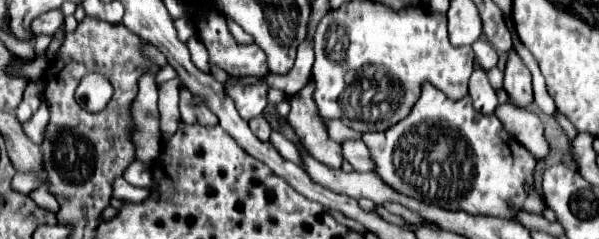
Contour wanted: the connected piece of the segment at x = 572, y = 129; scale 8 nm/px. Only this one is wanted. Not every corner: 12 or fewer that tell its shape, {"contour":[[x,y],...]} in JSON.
{"contour":[[555,112],[555,120],[570,142],[578,130],[563,114]]}

